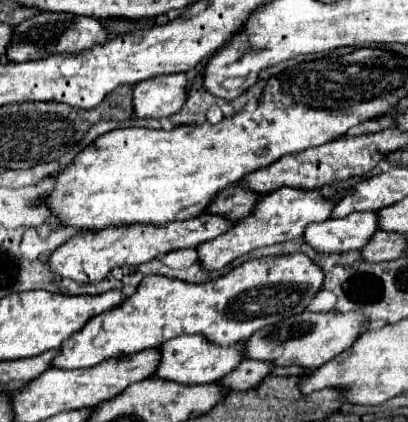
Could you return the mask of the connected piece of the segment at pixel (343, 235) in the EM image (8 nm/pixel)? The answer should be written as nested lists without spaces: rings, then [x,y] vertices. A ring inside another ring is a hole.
[[[353,212],[345,218],[329,218],[325,222],[317,222],[307,226],[305,230],[305,242],[313,246],[319,252],[349,252],[349,250],[361,250],[373,234],[379,230],[379,216],[375,212]]]

